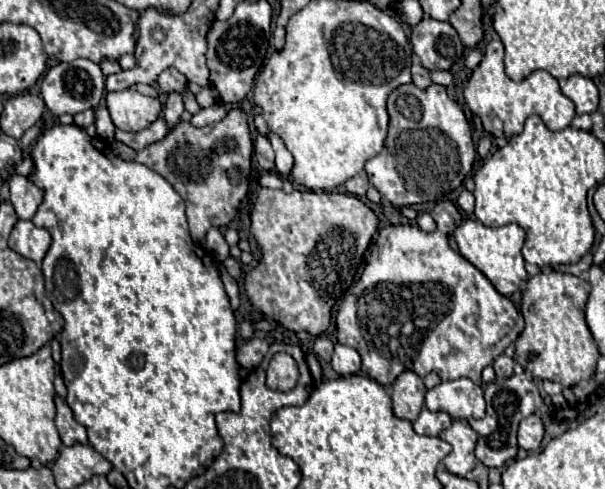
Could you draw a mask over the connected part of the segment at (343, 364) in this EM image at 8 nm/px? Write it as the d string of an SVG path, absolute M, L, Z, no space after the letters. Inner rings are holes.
M336 345L332 355L332 367L340 375L354 375L360 371L360 355L356 349L346 345Z

